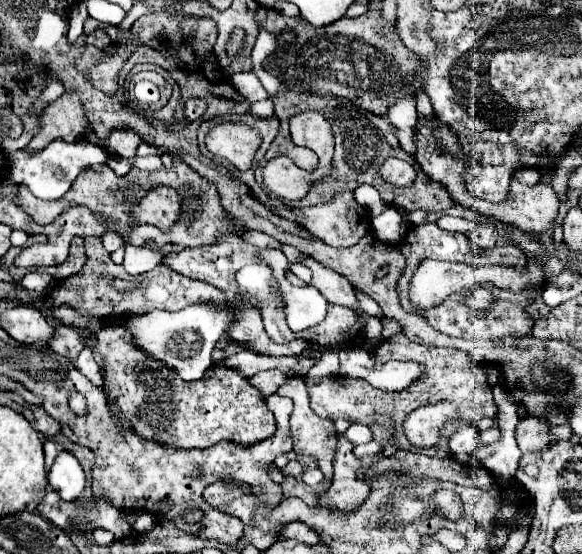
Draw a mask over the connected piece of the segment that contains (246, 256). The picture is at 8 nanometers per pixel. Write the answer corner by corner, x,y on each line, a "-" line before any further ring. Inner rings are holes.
225,234
225,236
223,236
217,244
213,244
213,246
185,248
185,250
181,250
181,252
171,252
171,254
167,254
167,256
163,258
163,262
165,262
171,270
175,270
175,272
179,272
179,274
183,274
183,276
187,276
187,278
207,282
207,284
211,284
211,286
215,286
215,288
227,292
229,296
239,294
239,284
235,282
235,272
237,272
239,268
243,268
245,264
251,264
251,262
263,262
263,264
267,264
267,262
259,256
257,246
247,244
247,242
241,240
239,236
231,236
231,234

